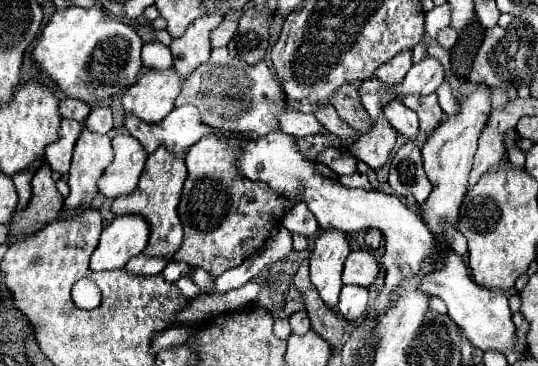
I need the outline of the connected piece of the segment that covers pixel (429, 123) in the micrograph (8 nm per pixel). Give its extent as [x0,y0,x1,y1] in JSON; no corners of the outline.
[402,93,444,133]

